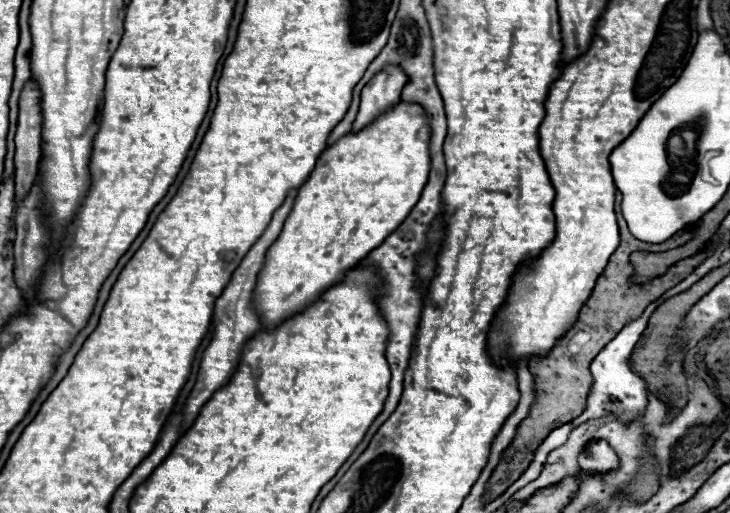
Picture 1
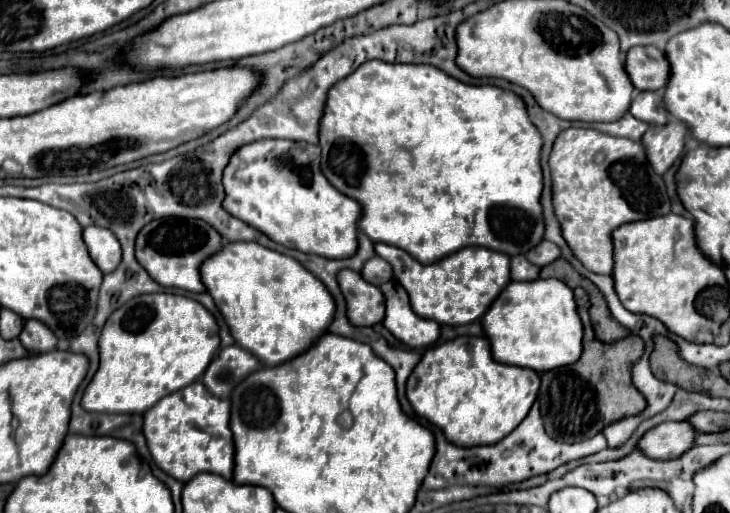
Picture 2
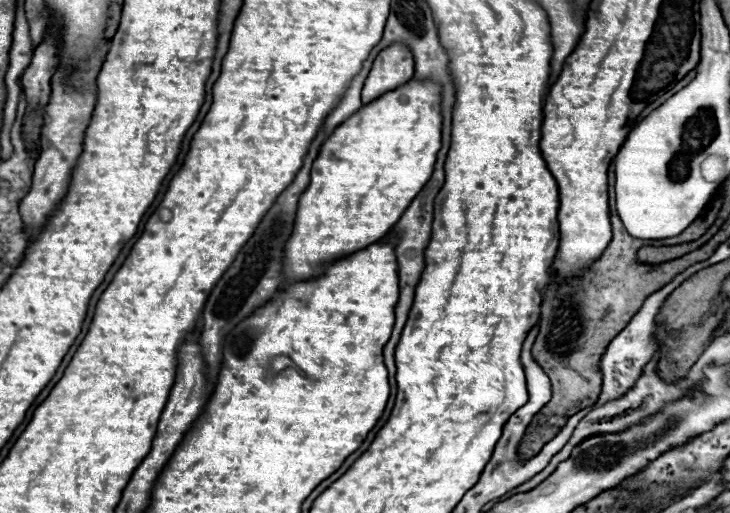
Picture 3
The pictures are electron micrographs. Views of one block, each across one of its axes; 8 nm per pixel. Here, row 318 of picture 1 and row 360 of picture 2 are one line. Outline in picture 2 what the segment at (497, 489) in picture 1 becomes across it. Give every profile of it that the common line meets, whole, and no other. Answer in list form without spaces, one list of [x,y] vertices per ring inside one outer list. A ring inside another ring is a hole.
[[[574,288],[578,314],[584,324],[582,356],[578,362],[540,374],[540,412],[548,436],[558,442],[580,442],[602,432],[604,426],[632,416],[644,410],[644,398],[632,386],[630,366],[640,358],[644,344],[636,334],[628,334],[624,340],[604,344],[596,340],[588,318],[588,294],[582,288]]]

